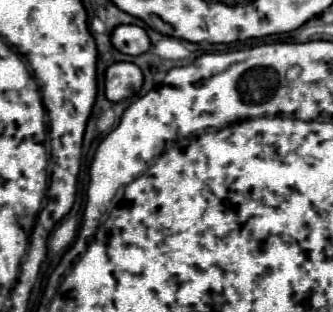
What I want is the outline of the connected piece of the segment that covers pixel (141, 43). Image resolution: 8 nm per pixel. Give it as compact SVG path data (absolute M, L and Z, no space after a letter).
M128 24L128 26L118 26L112 32L112 44L114 48L118 48L122 54L130 54L130 56L138 56L144 54L152 48L150 38L146 34L144 28Z

